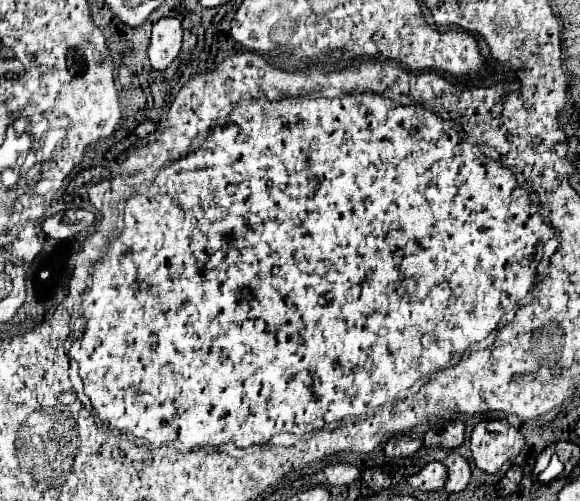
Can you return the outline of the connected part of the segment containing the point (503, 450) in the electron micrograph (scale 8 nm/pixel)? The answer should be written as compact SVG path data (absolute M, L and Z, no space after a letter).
M486 422L476 424L470 438L470 450L474 464L488 474L496 474L502 464L514 456L518 456L524 448L524 438L516 428L508 428L506 434L488 432Z

